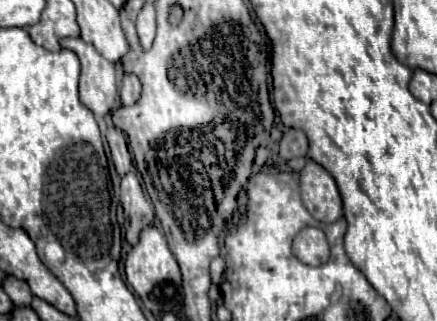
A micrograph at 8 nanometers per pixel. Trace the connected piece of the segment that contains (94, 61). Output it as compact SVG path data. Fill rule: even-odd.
M78 36L62 38L60 46L72 50L80 58L80 102L96 116L106 116L112 110L118 94L114 64Z

